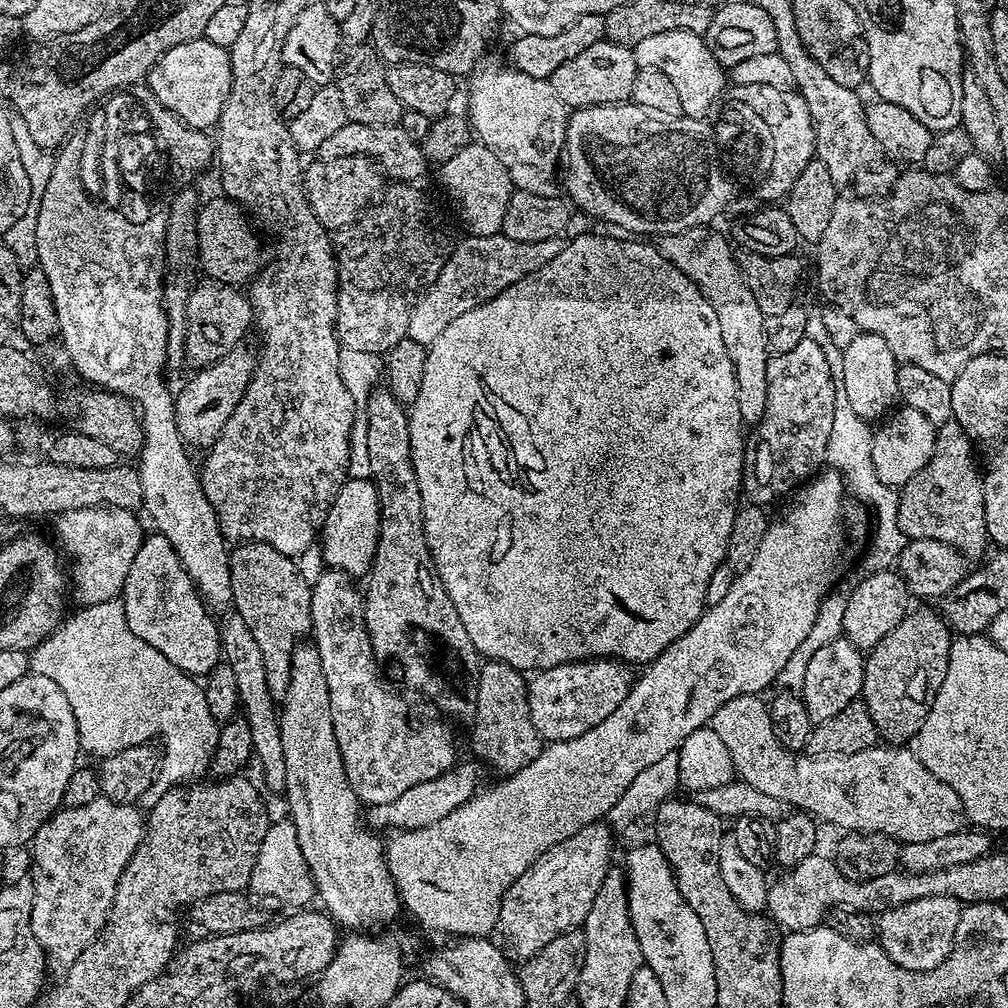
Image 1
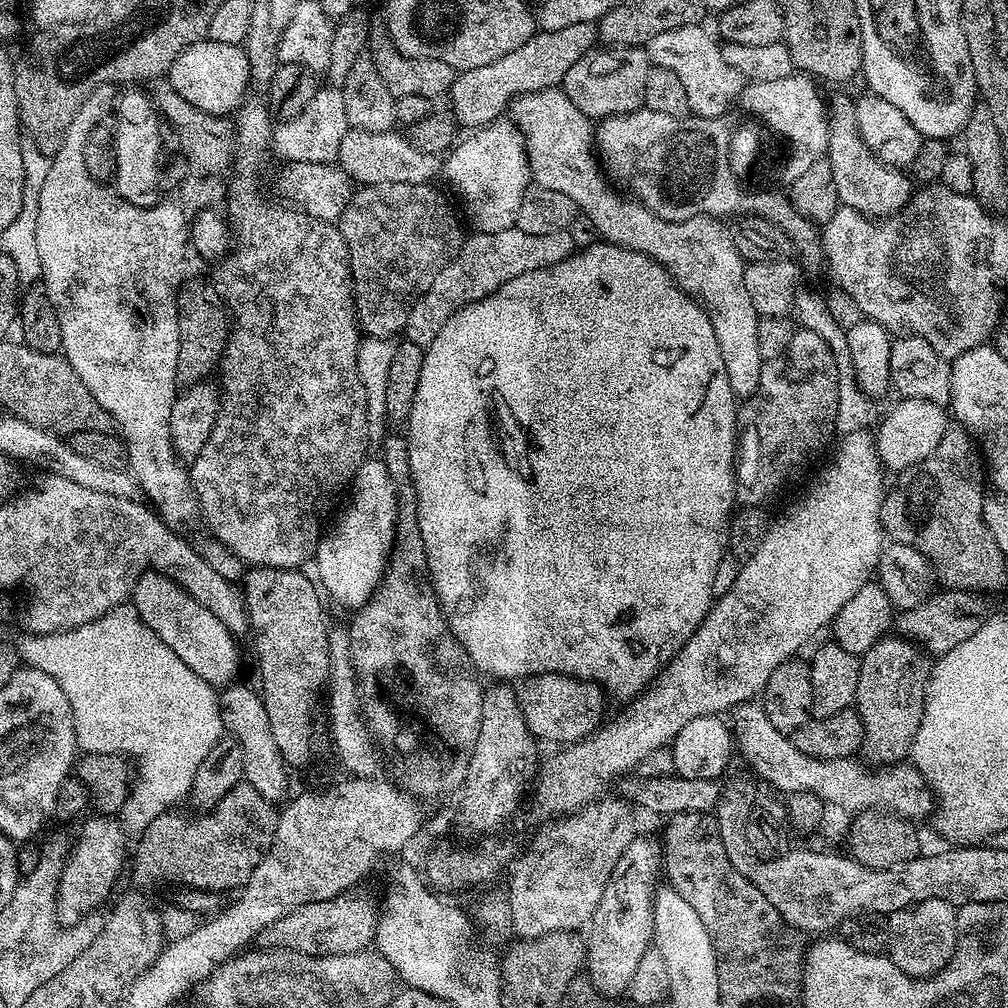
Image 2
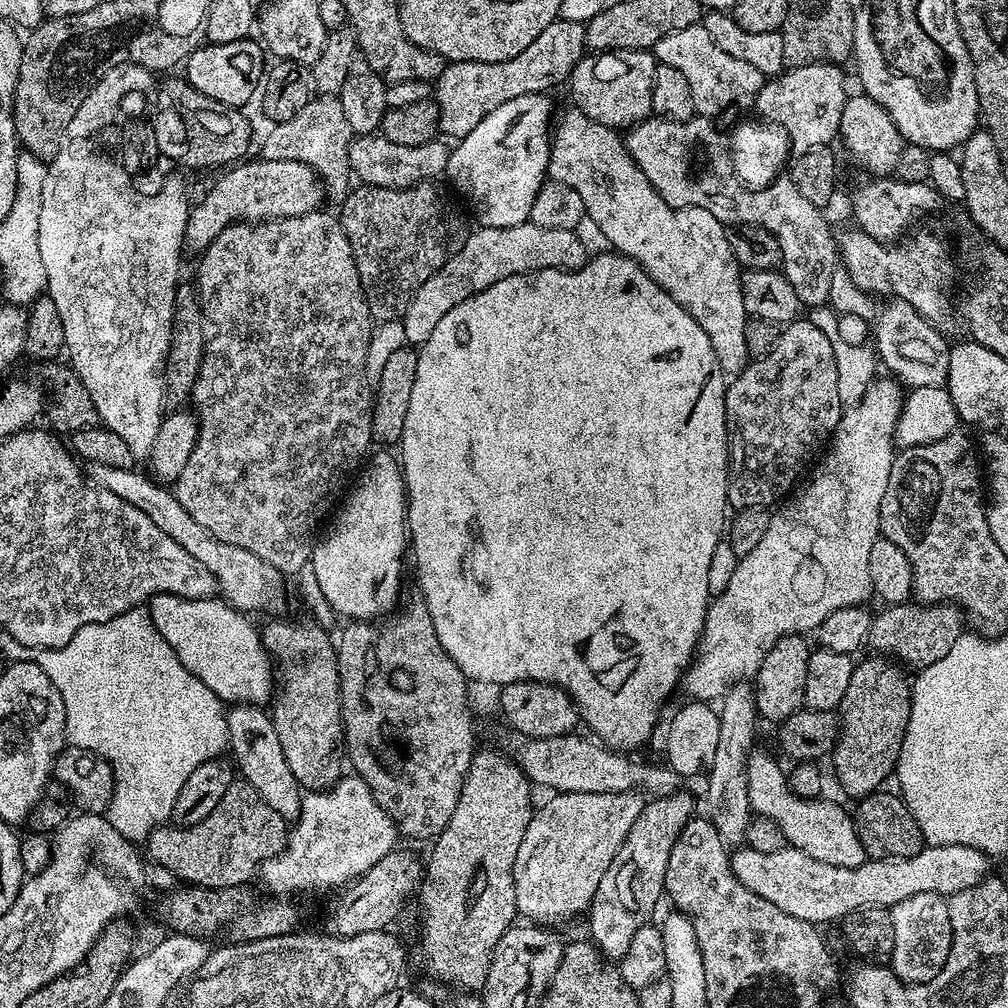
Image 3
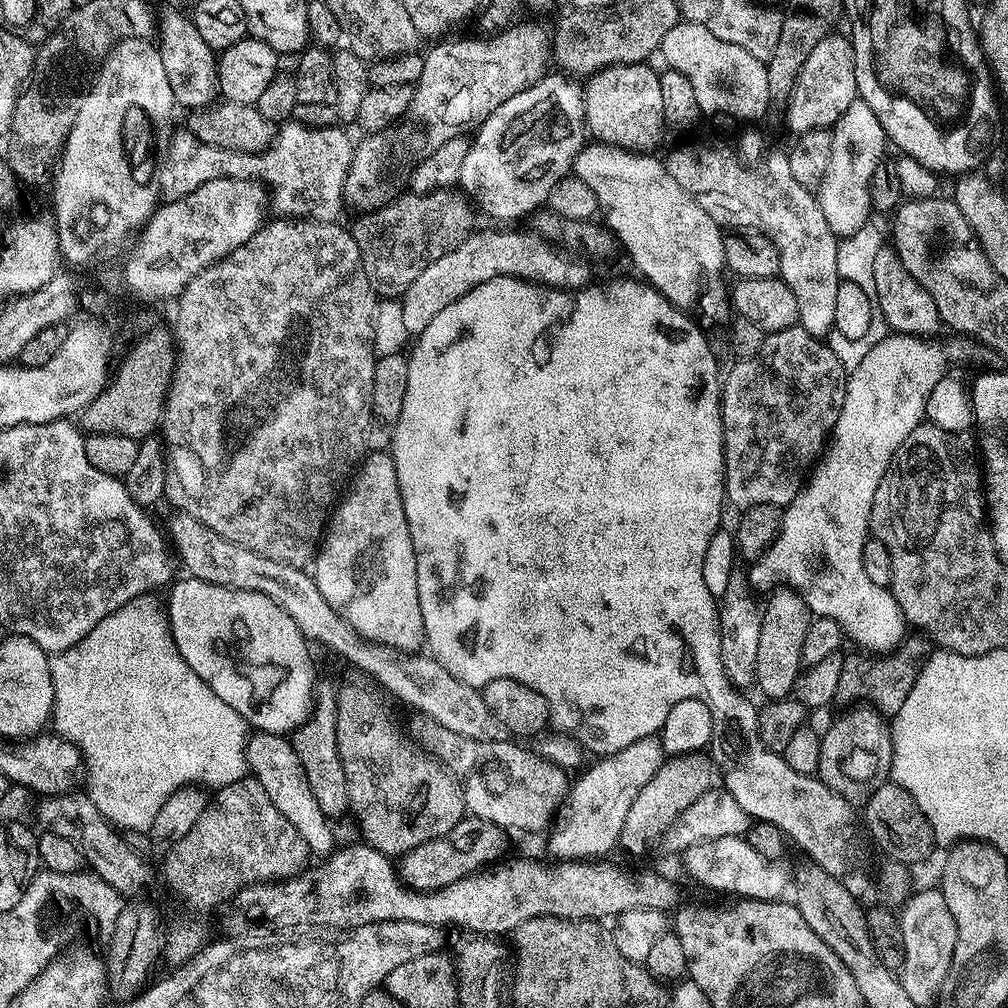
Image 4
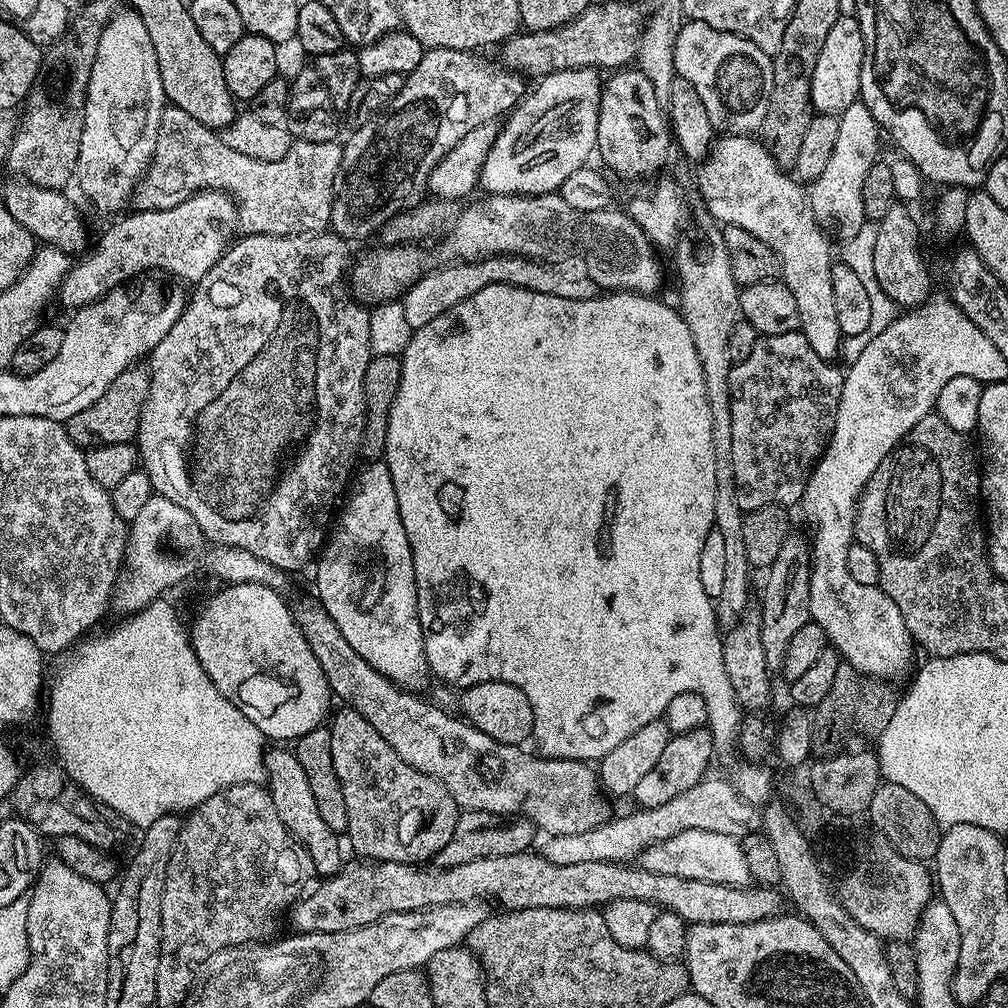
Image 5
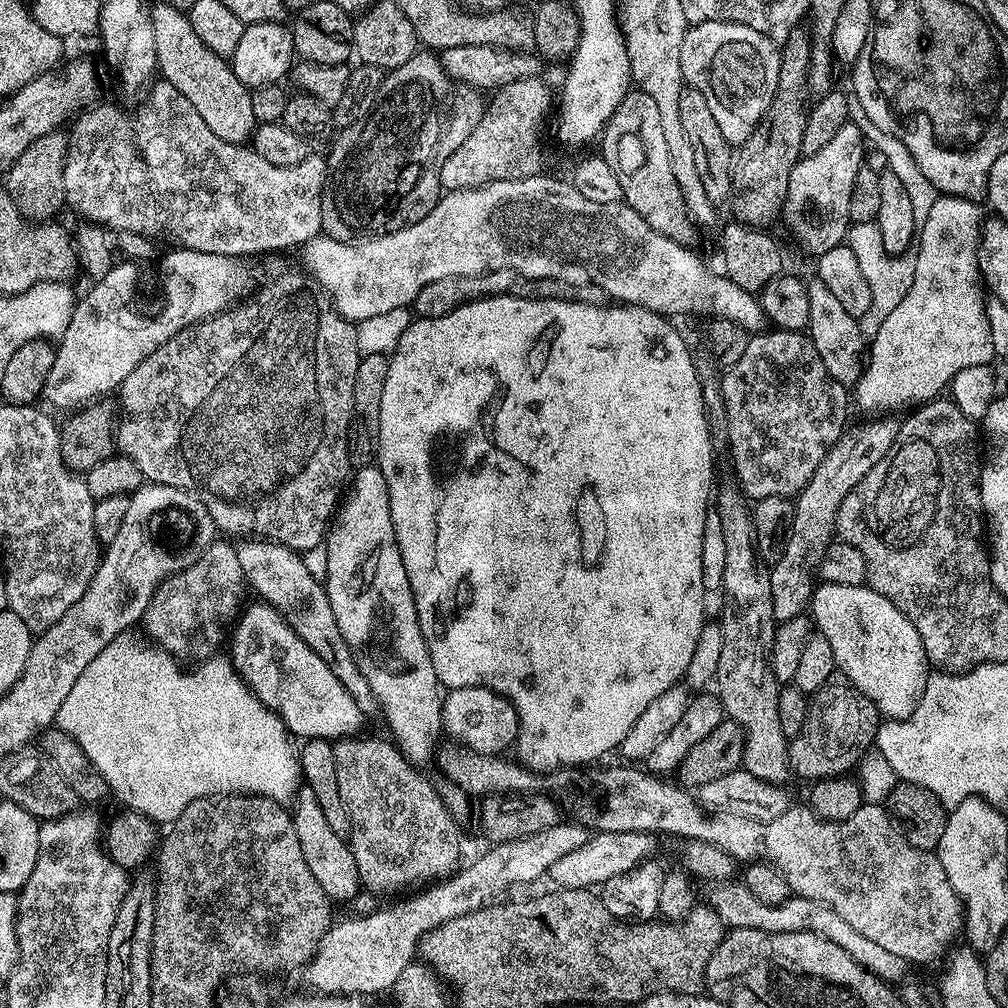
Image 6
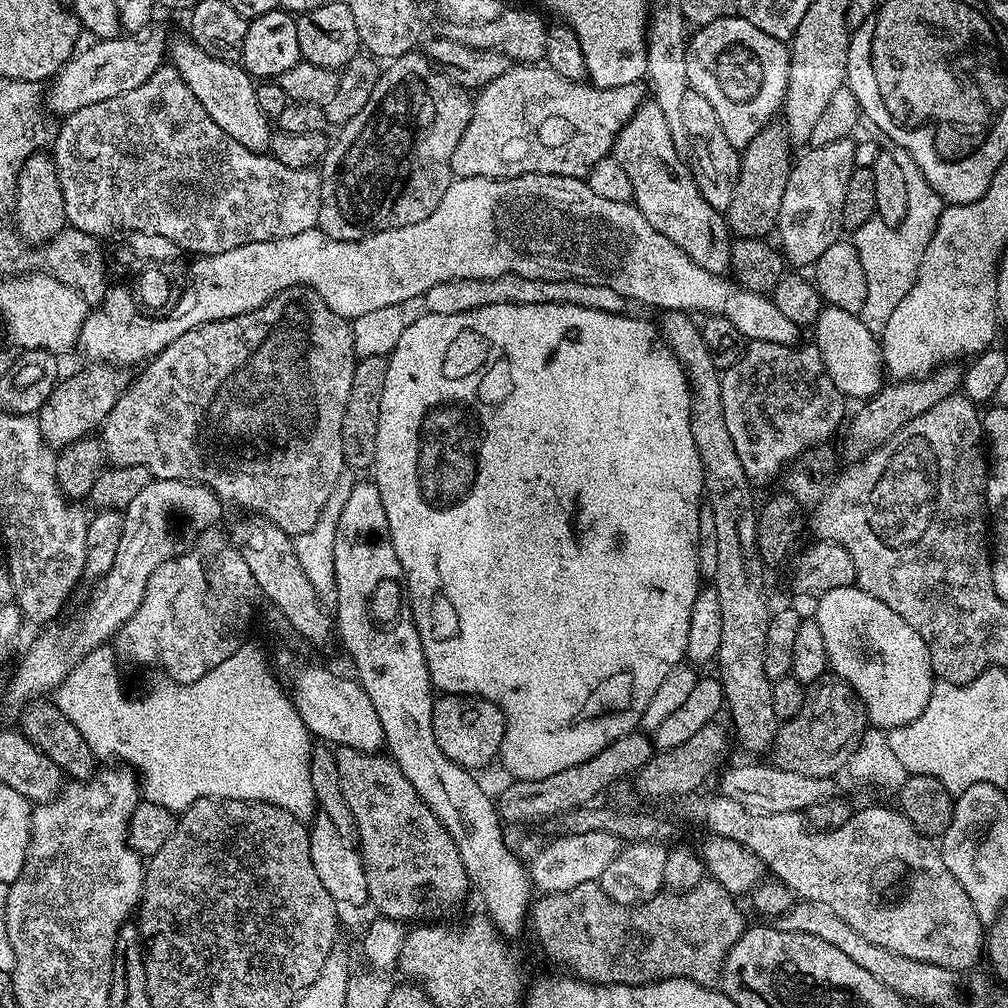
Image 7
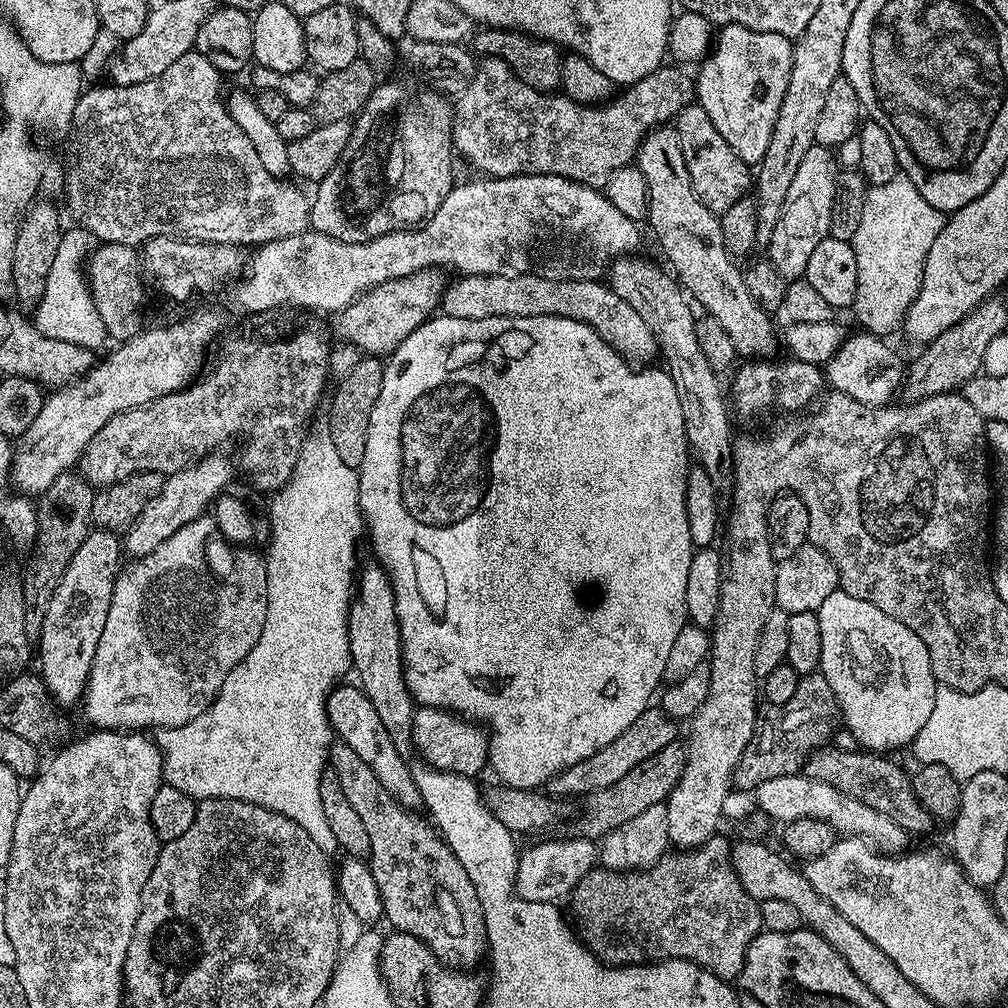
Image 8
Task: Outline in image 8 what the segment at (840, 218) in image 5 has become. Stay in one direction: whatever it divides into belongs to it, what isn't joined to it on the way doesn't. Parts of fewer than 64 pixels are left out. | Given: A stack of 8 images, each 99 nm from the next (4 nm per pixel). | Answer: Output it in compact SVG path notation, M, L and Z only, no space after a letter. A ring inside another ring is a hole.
M815 143L806 150L802 163L794 173L794 183L786 194L786 202L782 202L782 214L778 218L778 226L774 226L774 234L766 245L766 259L789 282L799 280L806 270L806 262L810 262L810 254L814 254L814 246L828 237L830 226L830 210L834 206L836 193L836 174L838 160L833 149L824 148Z

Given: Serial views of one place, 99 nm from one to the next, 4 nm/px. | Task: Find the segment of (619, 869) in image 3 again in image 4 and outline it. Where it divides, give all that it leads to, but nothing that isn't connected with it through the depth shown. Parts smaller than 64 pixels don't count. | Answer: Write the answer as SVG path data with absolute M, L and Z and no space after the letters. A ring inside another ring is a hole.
M704 754L665 759L658 774L654 774L654 778L650 778L650 782L642 786L638 798L634 798L633 804L630 805L626 814L626 826L622 826L619 847L625 848L632 856L640 856L651 844L659 845L676 819L713 787L712 772L714 773L713 761Z

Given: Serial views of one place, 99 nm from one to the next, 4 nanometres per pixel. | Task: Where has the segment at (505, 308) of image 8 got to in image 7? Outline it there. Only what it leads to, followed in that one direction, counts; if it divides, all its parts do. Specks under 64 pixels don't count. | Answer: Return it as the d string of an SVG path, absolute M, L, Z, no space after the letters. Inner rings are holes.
M499 276L498 278L462 278L438 282L438 286L430 286L430 290L422 297L424 312L434 314L466 314L470 310L478 310L482 306L495 304L517 304L518 306L534 306L535 304L581 304L603 312L623 313L626 301L610 286L584 284L580 280L539 280L538 278L522 278L521 276Z

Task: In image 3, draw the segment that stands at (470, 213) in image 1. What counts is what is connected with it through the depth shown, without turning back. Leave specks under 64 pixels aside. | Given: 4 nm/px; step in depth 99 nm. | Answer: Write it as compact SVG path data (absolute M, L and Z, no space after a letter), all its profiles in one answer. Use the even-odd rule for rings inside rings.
M535 92L498 106L486 114L486 118L482 118L482 122L478 122L470 134L459 137L457 144L460 145L449 151L447 179L452 179L464 191L465 198L472 200L472 208L480 219L479 227L505 228L529 223L530 206L534 206L534 198L548 176L548 155L552 149L550 121L553 119L550 97L543 92Z

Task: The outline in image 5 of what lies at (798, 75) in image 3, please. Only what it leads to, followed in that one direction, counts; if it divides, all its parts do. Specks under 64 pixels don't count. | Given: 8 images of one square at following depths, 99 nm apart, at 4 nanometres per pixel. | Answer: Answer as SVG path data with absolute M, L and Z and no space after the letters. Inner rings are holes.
M841 14L834 22L830 34L826 34L826 42L822 42L822 50L818 50L816 65L810 78L811 107L817 113L830 112L839 114L846 106L860 100L860 79L866 51L866 36L860 33L860 24L854 17Z

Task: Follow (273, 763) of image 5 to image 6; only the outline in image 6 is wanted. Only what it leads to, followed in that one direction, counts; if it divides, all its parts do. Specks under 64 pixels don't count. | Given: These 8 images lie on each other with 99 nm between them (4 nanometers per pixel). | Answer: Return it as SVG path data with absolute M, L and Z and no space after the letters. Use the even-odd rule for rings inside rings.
M306 786L298 787L290 811L294 822L294 834L298 834L298 846L302 846L302 858L306 858L306 866L310 866L314 882L322 886L324 895L332 902L354 895L362 886L354 854L349 841L334 834L330 822L326 822L326 814L322 814L322 806L318 806L318 797L314 795L314 790Z

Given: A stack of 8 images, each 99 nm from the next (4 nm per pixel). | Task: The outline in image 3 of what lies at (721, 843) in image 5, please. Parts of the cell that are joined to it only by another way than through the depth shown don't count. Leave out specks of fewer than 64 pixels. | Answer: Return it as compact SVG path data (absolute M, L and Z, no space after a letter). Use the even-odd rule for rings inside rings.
M740 846L731 853L732 872L754 894L766 898L766 902L774 902L778 910L786 910L794 918L802 918L817 926L825 926L830 920L843 921L854 910L859 908L891 909L906 898L914 898L914 894L938 894L945 898L958 894L962 890L977 888L981 882L989 879L988 864L990 857L984 852L974 850L970 846L925 846L916 856L897 856L887 860L865 859L862 866L843 868L830 866L826 862L818 862L818 858L810 858L802 850L794 847L778 850L778 854L762 854L762 850L754 850Z

